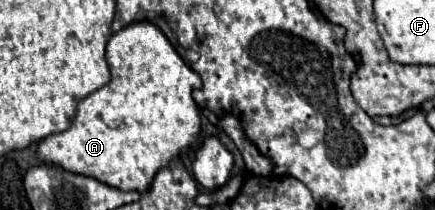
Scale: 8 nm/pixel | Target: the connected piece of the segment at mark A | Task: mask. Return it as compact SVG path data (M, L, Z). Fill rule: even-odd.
M137 21L113 33L107 43L107 63L111 81L81 99L71 127L45 137L39 143L37 155L43 163L53 163L65 171L99 179L115 189L147 193L159 169L169 167L173 161L195 151L201 137L201 117L193 101L193 91L203 85L199 75L189 69L161 29L149 21Z

